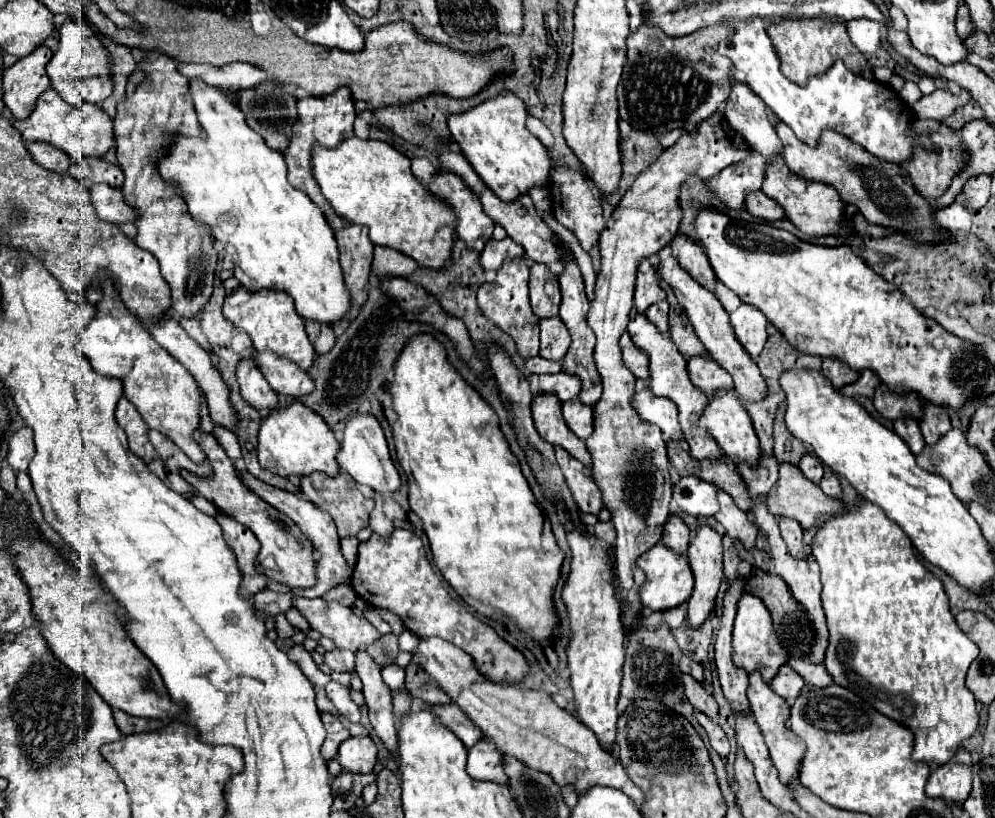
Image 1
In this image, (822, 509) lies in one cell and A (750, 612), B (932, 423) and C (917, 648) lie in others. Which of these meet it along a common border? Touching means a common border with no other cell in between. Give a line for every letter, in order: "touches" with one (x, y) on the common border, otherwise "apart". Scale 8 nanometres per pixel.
A: apart
B: apart
C: touches (838, 514)

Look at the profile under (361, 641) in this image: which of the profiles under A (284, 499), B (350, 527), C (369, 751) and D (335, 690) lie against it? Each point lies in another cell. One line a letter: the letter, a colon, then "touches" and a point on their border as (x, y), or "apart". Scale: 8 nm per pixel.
A: touches (308, 597)
B: apart
C: apart
D: apart

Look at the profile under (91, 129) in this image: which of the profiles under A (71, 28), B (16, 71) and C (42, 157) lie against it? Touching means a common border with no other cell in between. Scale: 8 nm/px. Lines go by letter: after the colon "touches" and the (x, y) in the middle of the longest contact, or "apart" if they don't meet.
A: touches (58, 93)
B: touches (35, 103)
C: touches (54, 147)

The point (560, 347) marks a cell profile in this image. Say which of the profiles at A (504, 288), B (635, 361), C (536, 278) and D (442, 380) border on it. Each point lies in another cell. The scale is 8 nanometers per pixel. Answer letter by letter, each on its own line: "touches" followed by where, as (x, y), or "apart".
A: touches (539, 336)
B: apart
C: touches (548, 317)
D: apart

